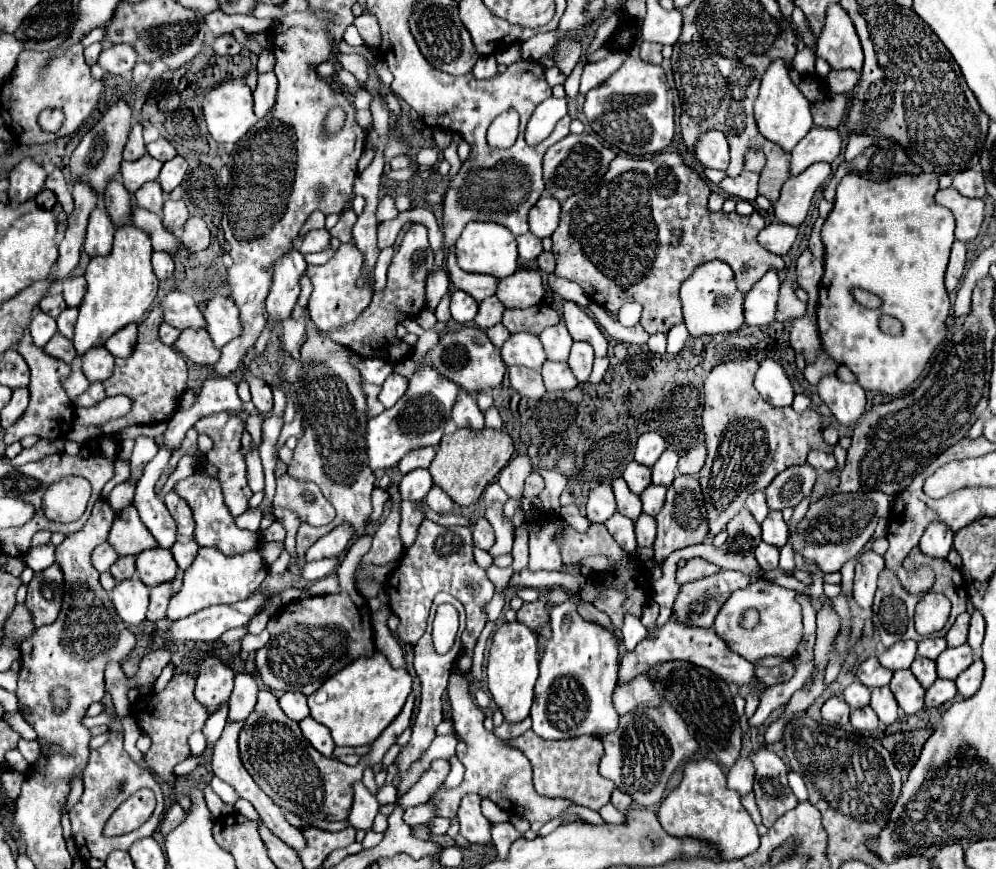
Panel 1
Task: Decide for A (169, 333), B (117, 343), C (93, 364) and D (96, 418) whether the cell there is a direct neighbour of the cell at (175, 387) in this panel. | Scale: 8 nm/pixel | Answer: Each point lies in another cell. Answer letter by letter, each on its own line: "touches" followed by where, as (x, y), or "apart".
A: touches (160, 339)
B: touches (133, 346)
C: touches (112, 371)
D: touches (111, 419)

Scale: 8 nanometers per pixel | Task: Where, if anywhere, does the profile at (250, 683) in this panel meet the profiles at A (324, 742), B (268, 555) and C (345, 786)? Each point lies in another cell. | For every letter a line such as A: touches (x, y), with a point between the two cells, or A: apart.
A: apart
B: apart
C: touches (254, 705)

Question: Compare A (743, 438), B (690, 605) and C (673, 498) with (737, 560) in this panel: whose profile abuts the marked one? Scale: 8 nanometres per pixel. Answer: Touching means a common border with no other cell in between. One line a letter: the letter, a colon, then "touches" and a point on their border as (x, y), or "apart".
A: touches (733, 516)
B: touches (738, 570)
C: touches (687, 546)

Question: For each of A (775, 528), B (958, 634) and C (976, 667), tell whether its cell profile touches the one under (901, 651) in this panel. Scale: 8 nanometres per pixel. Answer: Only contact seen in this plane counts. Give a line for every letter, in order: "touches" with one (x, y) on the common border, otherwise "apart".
A: apart
B: apart
C: apart

